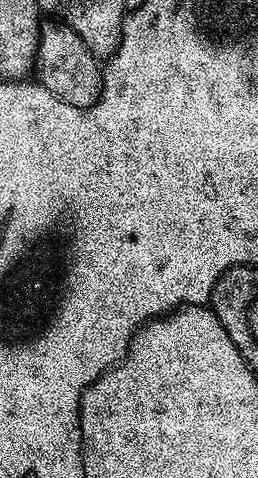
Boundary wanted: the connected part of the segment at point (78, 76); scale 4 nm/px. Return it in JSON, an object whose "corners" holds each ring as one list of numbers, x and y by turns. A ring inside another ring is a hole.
{"corners":[[46,21,36,36,36,79,46,91,73,107,91,107,102,92,103,68,71,27,61,21]]}

